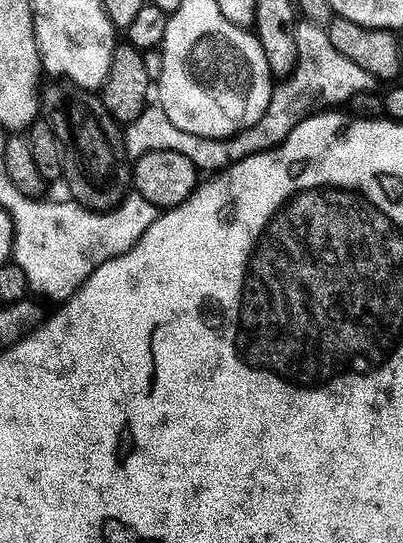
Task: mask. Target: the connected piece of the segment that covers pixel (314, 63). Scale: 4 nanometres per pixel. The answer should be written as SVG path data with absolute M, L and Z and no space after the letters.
M300 21L294 39L298 43L295 74L288 73L287 82L280 86L278 83L272 89L269 108L256 126L242 130L236 138L202 138L189 132L181 132L181 128L177 128L177 124L173 124L173 120L165 116L162 106L151 104L126 127L128 156L131 160L138 160L149 152L181 152L181 156L189 156L189 160L193 160L193 164L204 175L221 174L230 166L244 162L249 156L276 150L305 119L316 117L320 113L318 110L323 110L326 106L343 108L354 94L373 85L371 75L357 68L353 60L345 60L345 56L341 56L341 52L333 48L331 35L326 29Z

